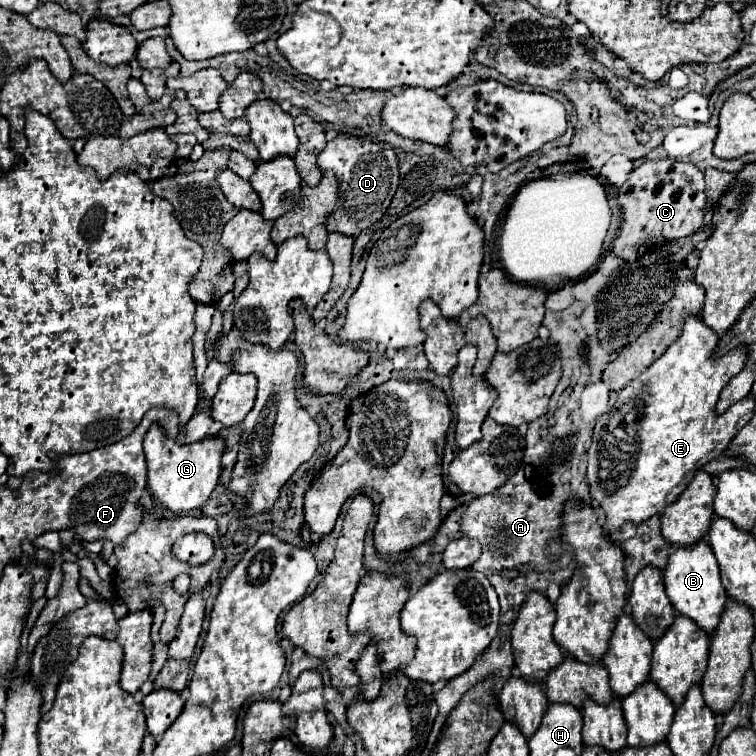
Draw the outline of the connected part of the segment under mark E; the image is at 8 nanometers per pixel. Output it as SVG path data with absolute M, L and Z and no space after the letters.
M688 316L684 322L682 336L676 340L676 344L670 344L668 350L632 384L628 384L620 394L616 408L612 408L606 416L604 426L594 426L592 444L588 448L588 486L590 496L596 500L602 510L606 512L606 532L620 532L626 522L642 524L648 518L662 514L662 510L688 488L688 480L692 478L692 472L702 470L704 464L718 458L730 444L730 440L748 424L748 420L754 416L754 398L746 396L744 400L736 402L728 412L722 416L716 416L714 408L718 402L718 396L728 384L732 376L736 376L744 368L746 348L734 348L728 354L716 358L714 350L718 344L718 334L710 330L700 318Z

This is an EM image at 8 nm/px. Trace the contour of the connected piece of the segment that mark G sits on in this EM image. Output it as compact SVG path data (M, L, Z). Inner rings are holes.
M152 424L152 428L144 438L150 494L172 512L186 512L200 508L208 500L214 486L218 484L218 476L222 472L220 456L224 448L226 444L220 436L204 436L198 442L182 444L174 438L164 436L160 424Z

